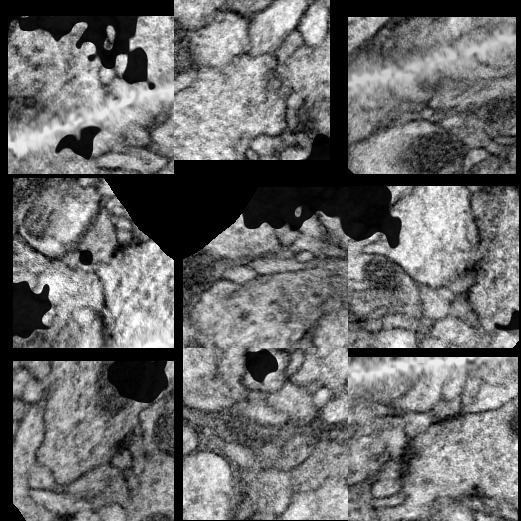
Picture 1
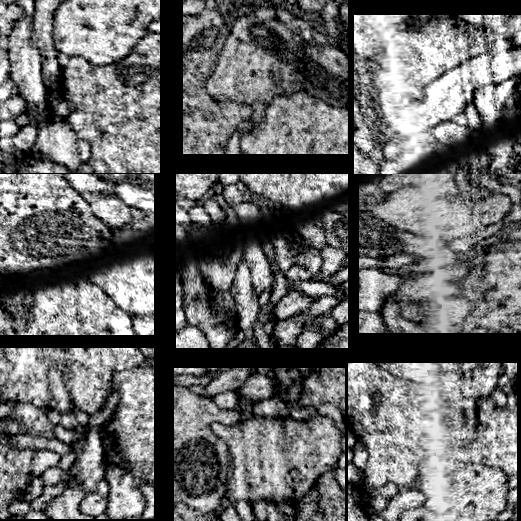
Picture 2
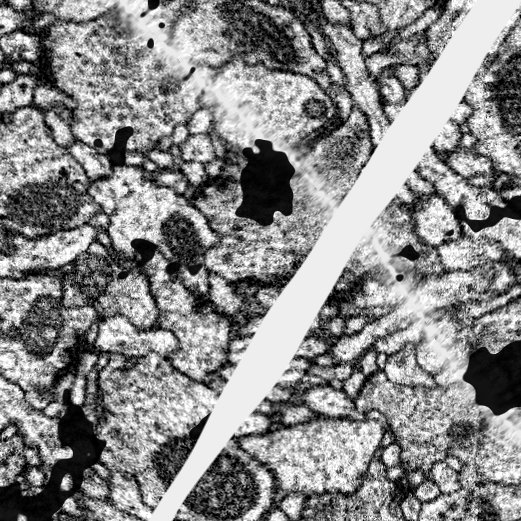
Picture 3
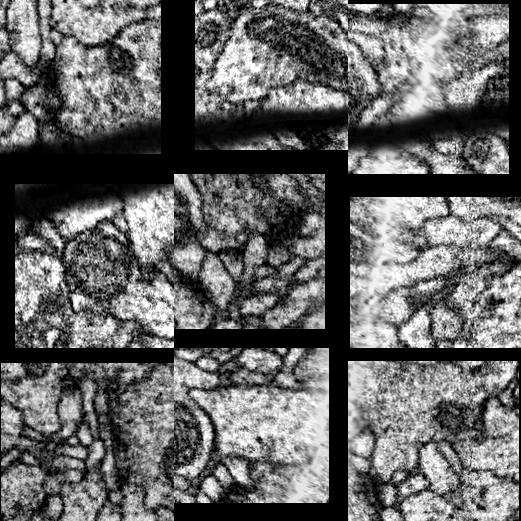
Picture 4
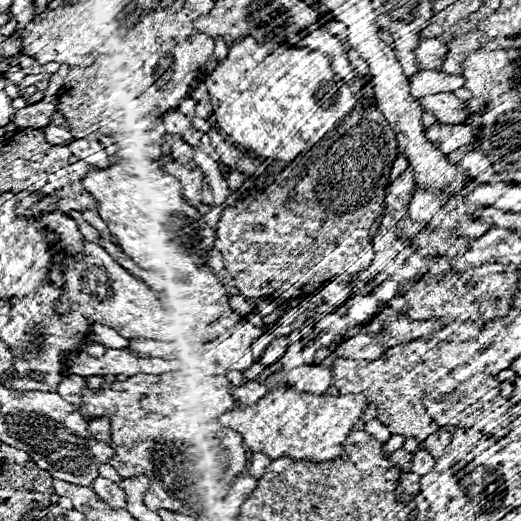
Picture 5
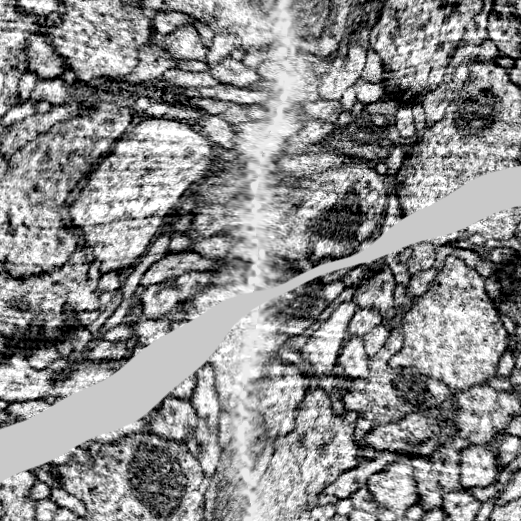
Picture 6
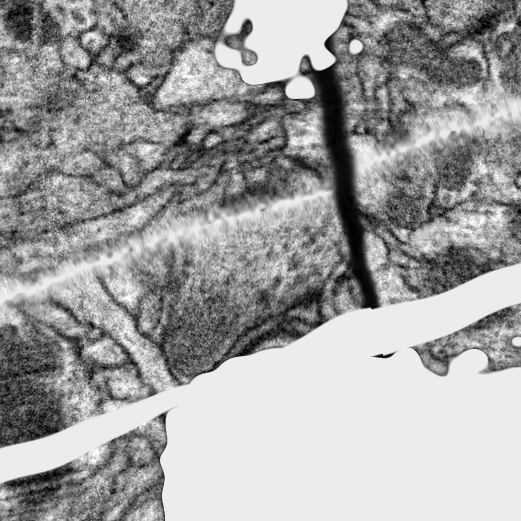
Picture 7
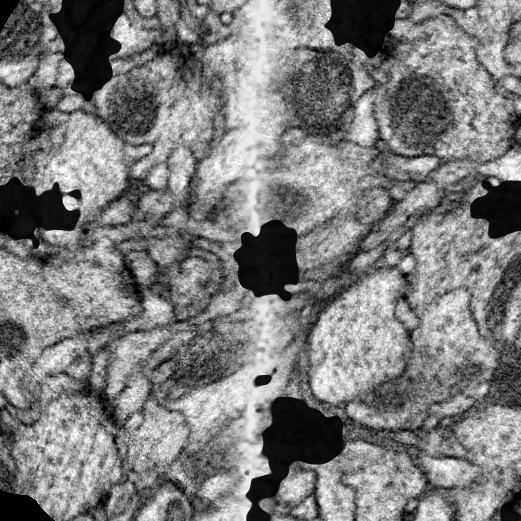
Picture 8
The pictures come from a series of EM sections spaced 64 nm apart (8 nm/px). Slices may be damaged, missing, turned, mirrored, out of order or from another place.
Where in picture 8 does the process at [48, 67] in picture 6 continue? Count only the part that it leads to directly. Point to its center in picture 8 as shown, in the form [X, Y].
[446, 473]

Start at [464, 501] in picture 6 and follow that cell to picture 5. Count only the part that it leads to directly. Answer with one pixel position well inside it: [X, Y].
[106, 489]

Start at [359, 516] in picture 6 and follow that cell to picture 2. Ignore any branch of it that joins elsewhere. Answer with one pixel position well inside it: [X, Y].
[41, 461]

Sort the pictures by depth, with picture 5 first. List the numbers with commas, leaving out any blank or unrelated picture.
5, 7, 3, 4, 2, 8, 1, 6

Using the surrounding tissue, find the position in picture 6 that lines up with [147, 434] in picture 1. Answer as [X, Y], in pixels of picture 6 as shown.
[208, 520]

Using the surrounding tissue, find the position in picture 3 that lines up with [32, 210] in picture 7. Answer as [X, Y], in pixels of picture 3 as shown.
[481, 327]

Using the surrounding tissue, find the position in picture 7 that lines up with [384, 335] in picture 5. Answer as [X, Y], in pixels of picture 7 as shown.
[135, 167]

